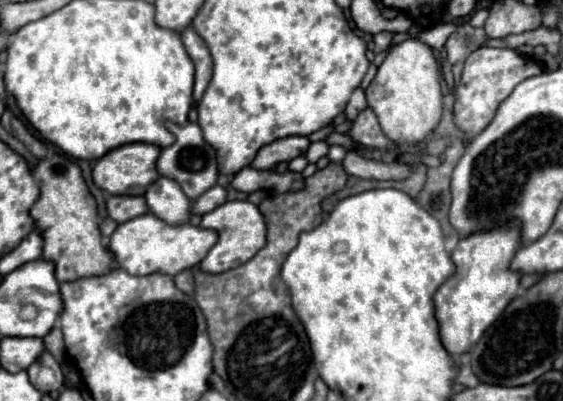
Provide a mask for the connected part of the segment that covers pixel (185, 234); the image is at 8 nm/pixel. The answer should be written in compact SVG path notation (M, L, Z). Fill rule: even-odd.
M148 212L148 214L142 214L138 218L118 224L114 234L110 236L108 250L114 256L116 266L124 268L128 274L162 272L162 274L174 276L180 270L196 266L208 254L208 250L214 246L216 238L218 236L214 230L204 230L190 222L166 224Z

